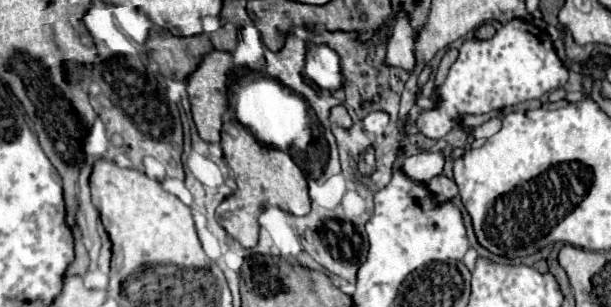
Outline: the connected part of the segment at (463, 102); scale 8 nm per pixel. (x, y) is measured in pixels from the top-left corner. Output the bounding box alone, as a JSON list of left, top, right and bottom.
[418,19,568,139]

